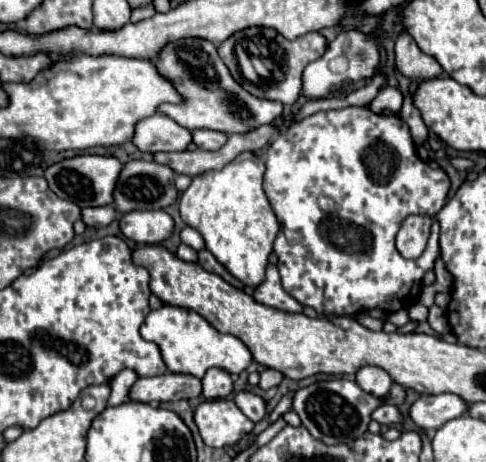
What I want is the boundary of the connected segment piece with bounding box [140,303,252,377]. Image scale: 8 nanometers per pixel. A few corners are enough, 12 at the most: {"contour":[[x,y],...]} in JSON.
{"contour":[[164,303],[140,335],[170,373],[242,373],[252,361],[234,335]]}

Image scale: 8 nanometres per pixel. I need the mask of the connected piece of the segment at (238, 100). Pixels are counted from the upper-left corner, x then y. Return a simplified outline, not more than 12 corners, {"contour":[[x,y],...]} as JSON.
{"contour":[[206,39],[166,43],[152,61],[182,103],[184,129],[248,133],[282,117],[250,95]]}

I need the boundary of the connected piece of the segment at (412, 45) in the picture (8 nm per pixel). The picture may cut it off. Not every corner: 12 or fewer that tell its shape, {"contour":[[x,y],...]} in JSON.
{"contour":[[404,31],[394,63],[404,77],[422,81],[442,75],[440,63],[422,53]]}

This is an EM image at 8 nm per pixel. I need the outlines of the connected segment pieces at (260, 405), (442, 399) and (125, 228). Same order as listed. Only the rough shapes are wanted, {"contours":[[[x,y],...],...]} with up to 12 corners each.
{"contours":[[[248,391],[234,393],[240,411],[254,423],[266,413],[266,401]],[[424,395],[408,417],[426,431],[464,415],[468,405],[452,395]],[[130,211],[118,219],[126,239],[152,245],[166,241],[172,217]]]}

